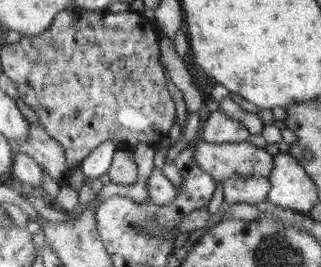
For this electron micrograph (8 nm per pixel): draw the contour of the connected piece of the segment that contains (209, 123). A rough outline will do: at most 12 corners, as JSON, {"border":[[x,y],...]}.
{"border":[[214,108],[204,115],[198,139],[249,142],[240,121]]}

